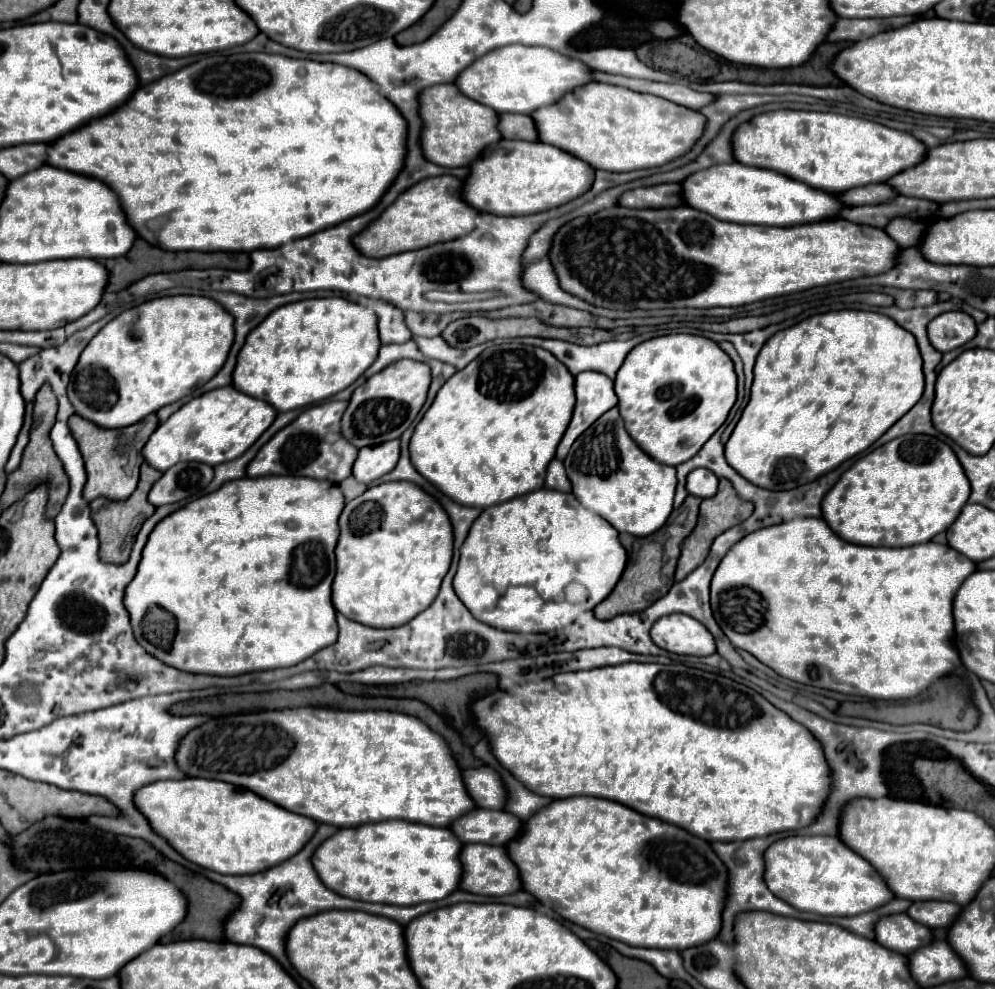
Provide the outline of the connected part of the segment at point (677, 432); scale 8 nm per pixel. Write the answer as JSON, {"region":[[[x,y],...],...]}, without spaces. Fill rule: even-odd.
{"region":[[[663,335],[663,337],[653,337],[649,341],[643,341],[639,343],[627,357],[625,357],[625,363],[621,365],[621,369],[617,371],[617,377],[615,377],[615,393],[619,397],[619,411],[621,411],[621,417],[625,421],[625,429],[629,431],[631,439],[653,459],[657,459],[659,463],[669,463],[671,467],[677,467],[681,465],[683,461],[691,459],[693,455],[697,455],[697,451],[703,447],[703,443],[723,425],[723,421],[727,419],[735,399],[737,399],[737,375],[733,371],[733,361],[729,359],[729,355],[715,343],[715,341],[707,341],[707,337],[699,337],[699,335]]]}

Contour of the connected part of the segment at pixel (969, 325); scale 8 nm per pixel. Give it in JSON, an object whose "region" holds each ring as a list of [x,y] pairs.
{"region":[[[951,311],[951,313],[941,313],[939,317],[935,317],[929,323],[927,333],[929,333],[931,345],[937,351],[945,353],[971,341],[977,333],[977,325],[971,315],[963,311]]]}

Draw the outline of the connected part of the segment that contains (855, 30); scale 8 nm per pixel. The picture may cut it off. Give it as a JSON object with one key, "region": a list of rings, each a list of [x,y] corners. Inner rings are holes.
{"region":[[[889,17],[889,19],[837,19],[827,41],[861,41],[881,31],[891,31],[909,25],[919,17]]]}

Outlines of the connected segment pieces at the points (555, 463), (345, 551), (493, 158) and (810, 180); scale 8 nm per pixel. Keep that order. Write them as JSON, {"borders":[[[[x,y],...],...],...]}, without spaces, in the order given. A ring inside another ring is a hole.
{"borders":[[[[553,459],[547,467],[547,479],[545,479],[545,487],[547,489],[555,489],[561,493],[569,493],[571,491],[571,483],[565,475],[565,467],[559,459]]],[[[409,481],[369,487],[363,495],[345,505],[339,527],[341,535],[335,547],[337,573],[333,581],[333,605],[339,613],[361,625],[385,629],[411,621],[433,603],[451,565],[453,529],[445,509],[429,493]]],[[[507,141],[495,143],[485,149],[485,155],[477,159],[471,167],[471,175],[463,187],[463,199],[467,199],[477,211],[493,213],[493,215],[533,215],[537,211],[549,211],[561,207],[581,195],[585,195],[595,181],[595,169],[589,163],[577,159],[575,155],[547,143],[539,141]]],[[[815,111],[761,113],[753,117],[749,123],[743,123],[733,135],[733,153],[739,163],[773,169],[829,193],[841,193],[841,189],[849,191],[871,183],[887,183],[899,171],[915,167],[921,159],[925,159],[925,151],[927,145],[905,131],[889,129],[875,121],[867,121],[861,117],[847,117],[839,113],[815,113]]]]}

